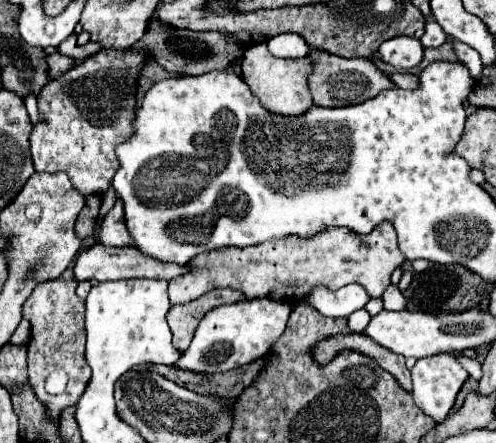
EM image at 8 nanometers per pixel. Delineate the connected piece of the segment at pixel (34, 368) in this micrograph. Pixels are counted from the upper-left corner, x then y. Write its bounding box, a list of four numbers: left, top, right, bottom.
[22,257,90,419]

